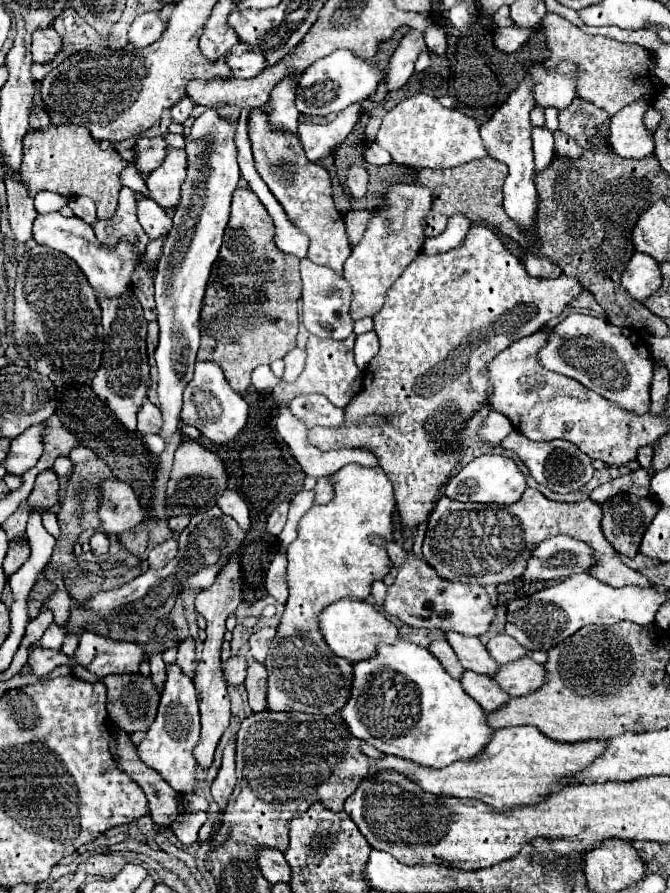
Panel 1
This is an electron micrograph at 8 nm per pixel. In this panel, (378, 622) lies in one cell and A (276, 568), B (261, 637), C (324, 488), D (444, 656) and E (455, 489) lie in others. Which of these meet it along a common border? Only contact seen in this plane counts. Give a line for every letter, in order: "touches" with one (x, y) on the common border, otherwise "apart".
A: apart
B: apart
C: apart
D: apart
E: apart

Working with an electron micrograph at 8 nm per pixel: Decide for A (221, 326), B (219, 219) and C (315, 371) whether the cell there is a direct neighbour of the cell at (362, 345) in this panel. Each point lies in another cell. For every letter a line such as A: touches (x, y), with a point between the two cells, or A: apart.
A: apart
B: apart
C: touches (354, 355)

